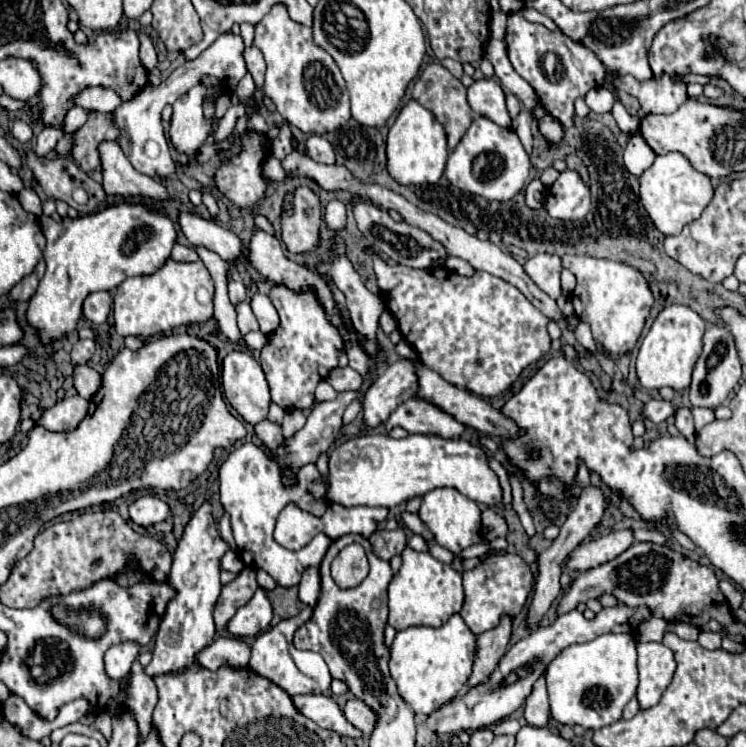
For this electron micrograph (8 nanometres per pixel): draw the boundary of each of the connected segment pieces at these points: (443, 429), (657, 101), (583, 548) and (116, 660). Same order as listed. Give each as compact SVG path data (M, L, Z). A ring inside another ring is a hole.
M416 395L406 399L402 405L398 405L396 411L392 411L392 415L388 417L388 429L396 425L406 429L408 433L432 433L444 439L458 439L466 429L452 415Z
M626 75L626 91L638 97L642 111L646 113L674 113L686 99L686 85L672 83L672 75L656 75L650 81L636 81Z
M612 531L600 539L580 543L570 555L568 555L568 569L570 571L586 571L592 567L598 567L606 561L612 561L620 553L624 553L634 543L632 531Z
M118 643L118 645L110 647L104 655L106 675L110 679L122 681L128 675L128 671L130 671L134 659L138 657L138 653L140 653L140 647L136 643Z

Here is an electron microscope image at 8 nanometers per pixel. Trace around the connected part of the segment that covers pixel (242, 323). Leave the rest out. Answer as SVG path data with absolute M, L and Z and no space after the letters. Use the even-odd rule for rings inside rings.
M246 301L236 307L236 313L238 313L238 329L242 335L246 335L250 331L258 331L258 321L252 313L252 307Z

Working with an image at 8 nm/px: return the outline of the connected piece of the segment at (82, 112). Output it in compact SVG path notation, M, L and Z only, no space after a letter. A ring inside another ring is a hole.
M72 107L72 109L68 109L68 113L66 113L66 117L64 117L62 129L64 129L64 131L76 131L76 129L80 129L80 127L86 123L86 119L88 119L88 111L86 111L86 109L82 109L82 107Z

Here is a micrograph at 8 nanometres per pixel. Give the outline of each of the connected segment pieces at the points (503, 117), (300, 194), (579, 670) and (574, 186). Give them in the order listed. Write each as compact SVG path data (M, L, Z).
M480 79L468 87L468 103L474 113L492 119L500 127L510 127L510 115L504 103L504 91L494 79Z
M298 187L294 197L294 215L290 225L290 253L312 253L320 243L322 205L318 195L308 187Z
M608 633L588 643L566 647L546 669L550 717L562 725L602 729L622 717L624 705L636 695L636 641L630 633Z
M562 171L548 189L548 215L562 221L584 219L590 211L590 189L576 171Z

